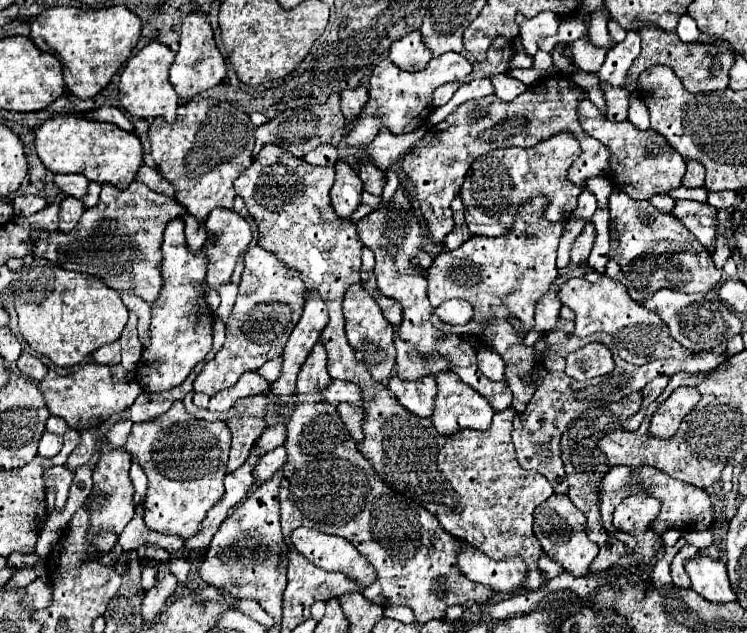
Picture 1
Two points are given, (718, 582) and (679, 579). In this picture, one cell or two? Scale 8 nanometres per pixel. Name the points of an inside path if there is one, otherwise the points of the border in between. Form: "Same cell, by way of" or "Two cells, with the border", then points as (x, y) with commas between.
Two cells, with the border (690, 587), (690, 578), (689, 575), (686, 575), (684, 563), (688, 559), (694, 558), (697, 555)

